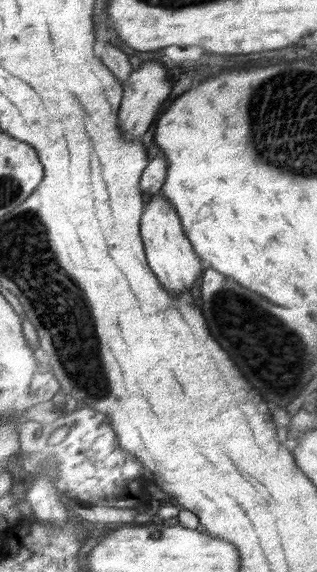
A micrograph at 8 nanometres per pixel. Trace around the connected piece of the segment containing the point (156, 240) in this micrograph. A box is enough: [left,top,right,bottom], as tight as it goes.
[140,194,203,296]

